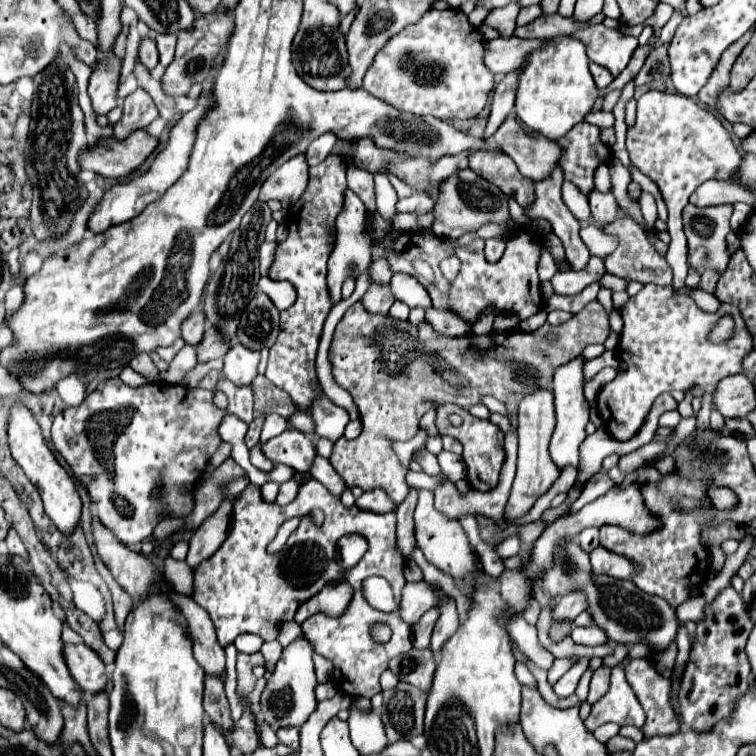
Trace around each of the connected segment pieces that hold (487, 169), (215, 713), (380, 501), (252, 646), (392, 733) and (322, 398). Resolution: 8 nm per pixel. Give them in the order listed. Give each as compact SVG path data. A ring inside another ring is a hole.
M473 152L469 154L469 168L495 184L499 190L517 200L519 206L527 208L535 200L535 182L523 176L517 164L501 152Z
M205 676L205 698L203 698L203 708L211 722L221 728L221 730L233 730L233 718L231 718L231 708L223 690L223 682L219 678L209 678Z
M379 488L371 490L371 492L363 492L357 498L357 506L365 508L369 512L377 512L377 514L385 514L385 512L395 512L397 504Z
M239 634L235 640L235 646L239 652L247 652L247 654L259 652L263 646L263 638L259 634L257 636L255 634Z
M399 682L393 690L383 690L383 706L379 710L385 722L389 742L411 740L423 734L423 714L425 714L427 694Z
M321 386L317 390L317 398L309 406L309 416L315 422L315 434L331 442L337 442L343 436L343 430L349 422L349 414L345 414L345 408L333 404Z

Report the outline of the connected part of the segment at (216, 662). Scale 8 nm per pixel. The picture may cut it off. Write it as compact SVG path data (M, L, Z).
M173 592L171 598L181 610L181 614L185 614L187 618L189 636L193 640L193 654L197 662L203 666L205 674L221 676L225 672L225 650L217 642L213 622L209 622L209 614L205 614L205 610L201 610L201 606L197 606L197 602L193 602L193 598L189 596Z

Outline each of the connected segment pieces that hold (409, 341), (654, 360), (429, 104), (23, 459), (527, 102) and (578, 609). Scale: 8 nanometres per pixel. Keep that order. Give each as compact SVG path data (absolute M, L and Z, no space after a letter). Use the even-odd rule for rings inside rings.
M593 300L581 312L573 314L573 318L559 326L543 324L539 330L531 334L523 334L521 330L509 332L489 332L489 334L471 334L471 336L443 336L431 328L427 320L419 326L409 320L397 320L389 314L371 314L365 310L363 302L353 304L341 322L335 328L333 342L329 348L329 362L333 380L345 388L359 406L361 422L365 430L387 434L395 440L409 440L417 434L417 422L427 410L435 410L443 404L457 404L469 408L479 404L483 396L493 396L499 402L507 402L509 394L517 398L525 398L535 390L551 390L553 374L559 366L571 362L581 356L585 346L595 342L605 342L609 336L609 320L603 306ZM553 334L556 342L546 342L546 336Z
M647 284L637 296L629 298L627 304L619 306L617 312L625 322L618 345L623 370L601 388L597 394L597 408L605 428L619 442L631 440L639 432L659 394L673 390L687 392L693 386L701 386L711 394L719 380L743 370L743 356L751 350L751 336L737 306L721 304L717 314L707 314L689 294L677 294L671 286ZM723 316L733 318L735 330L729 340L713 344L709 342L709 334Z
M433 10L425 14L421 22L417 22L415 26L407 26L385 44L385 48L375 56L373 64L365 72L363 88L389 106L395 106L401 112L411 112L415 116L431 114L439 120L475 118L485 108L495 82L495 74L483 62L485 50L487 42L483 34L479 32L479 28L469 24L467 16L461 10Z
M15 404L11 408L11 416L9 416L9 446L11 446L11 454L13 454L15 462L23 468L25 476L39 490L39 494L43 498L43 504L45 504L47 516L53 520L53 524L57 526L57 530L61 534L71 536L73 530L79 526L79 520L81 520L81 498L79 498L79 492L77 492L75 482L71 480L71 476L59 466L59 462L55 460L53 452L49 450L37 420L21 404Z
M571 36L551 38L549 44L529 56L529 66L521 74L521 86L517 90L515 112L517 118L535 134L551 140L563 138L575 124L591 112L599 88L589 72L589 58L585 54L585 44L573 40Z
M569 592L559 598L557 608L553 610L555 618L577 618L587 608L587 596L583 592Z

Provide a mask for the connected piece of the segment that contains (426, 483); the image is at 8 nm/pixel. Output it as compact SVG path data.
M409 470L405 480L407 480L409 488L429 488L429 490L433 490L433 478L429 478L425 472Z

